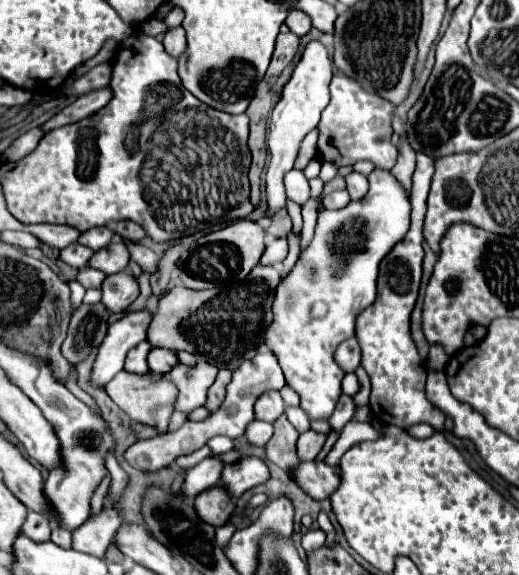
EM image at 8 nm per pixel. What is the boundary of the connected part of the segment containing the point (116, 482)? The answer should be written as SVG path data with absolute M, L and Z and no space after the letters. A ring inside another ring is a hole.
M107 452L105 456L105 466L111 474L111 486L109 486L109 498L113 500L119 500L125 484L127 484L127 474L123 472L123 468L119 466L117 458L115 458L115 452Z

